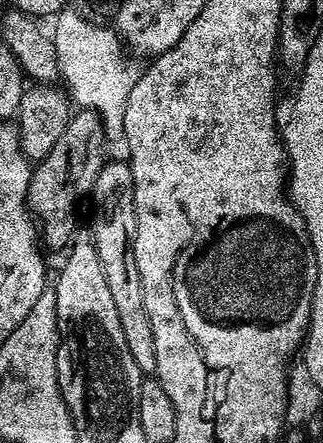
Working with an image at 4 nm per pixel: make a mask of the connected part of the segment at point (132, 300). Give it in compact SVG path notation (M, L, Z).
M125 160L110 161L103 164L102 170L96 175L96 183L90 188L88 194L88 205L90 201L90 233L89 240L93 241L96 255L100 259L100 267L104 267L104 279L108 279L108 291L112 291L112 299L116 303L116 311L120 315L120 328L124 331L124 343L128 343L128 352L132 354L132 359L136 359L136 367L141 369L143 374L150 375L156 370L156 339L152 335L152 323L148 319L148 311L144 307L144 287L140 287L140 271L136 267L136 255L134 254L134 232L136 231L136 207L134 206L134 180L129 164Z

